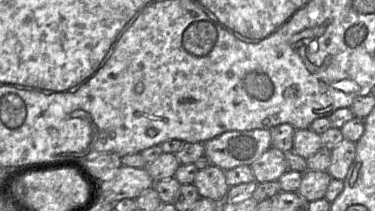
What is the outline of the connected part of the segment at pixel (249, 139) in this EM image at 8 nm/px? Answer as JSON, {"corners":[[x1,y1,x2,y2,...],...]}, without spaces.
{"corners":[[270,130,233,131,224,133,204,144,205,156,214,166,229,171,251,166,271,146]]}

